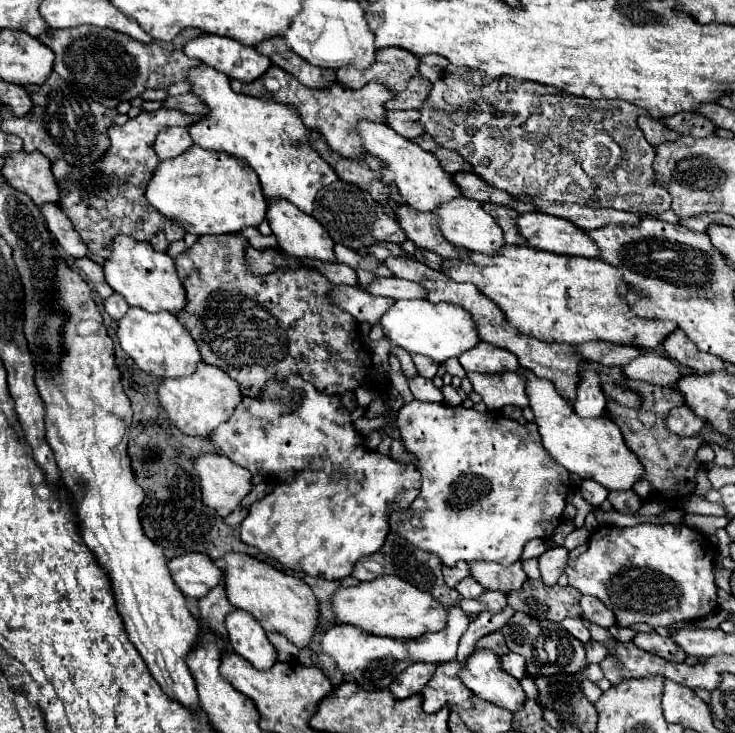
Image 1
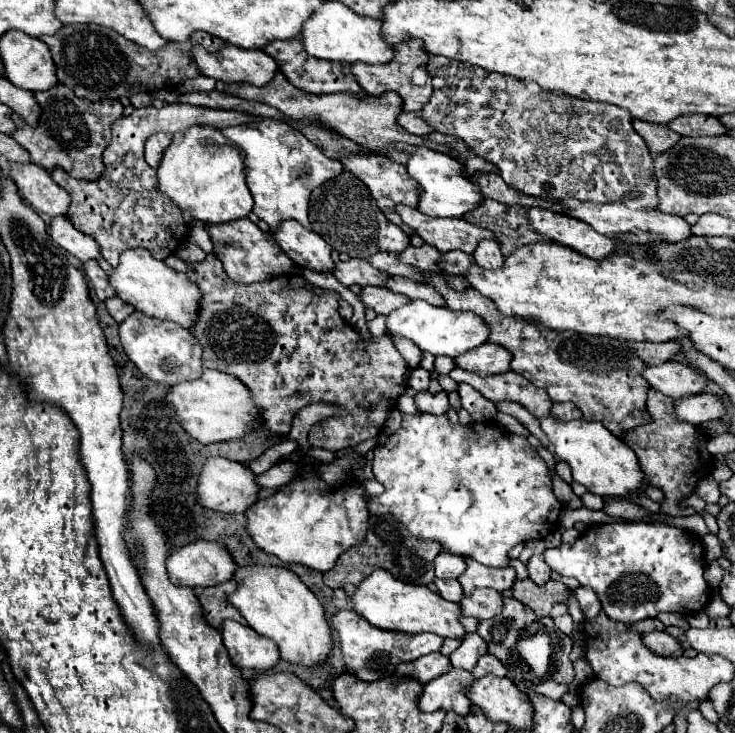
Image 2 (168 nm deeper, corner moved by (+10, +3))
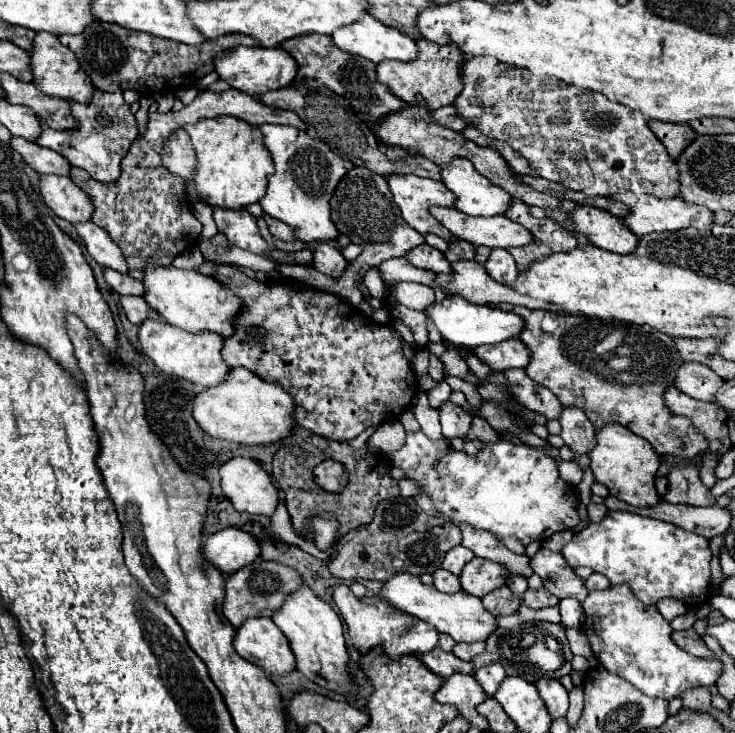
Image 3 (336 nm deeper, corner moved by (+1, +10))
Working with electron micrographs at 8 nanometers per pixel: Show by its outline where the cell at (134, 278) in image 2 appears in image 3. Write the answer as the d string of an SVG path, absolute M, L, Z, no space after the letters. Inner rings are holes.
M147 262L143 268L143 286L145 286L145 302L155 308L165 322L183 328L187 332L217 332L221 336L231 336L235 312L239 312L241 304L233 292L219 286L219 282L211 276L199 274L195 270L183 270L175 266L157 266Z

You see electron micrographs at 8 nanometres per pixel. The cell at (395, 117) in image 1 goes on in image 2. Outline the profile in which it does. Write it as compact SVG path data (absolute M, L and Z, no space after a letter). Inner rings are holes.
M414 111L414 113L402 113L398 117L398 123L402 123L402 127L414 135L430 135L434 129L430 125L424 123L420 111Z

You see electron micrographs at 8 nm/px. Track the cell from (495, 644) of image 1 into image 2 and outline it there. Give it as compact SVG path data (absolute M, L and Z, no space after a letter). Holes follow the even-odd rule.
M468 633L466 639L462 641L462 645L450 655L450 663L452 663L452 667L472 671L476 661L484 653L486 653L486 643L482 641L482 637L476 635L476 633Z

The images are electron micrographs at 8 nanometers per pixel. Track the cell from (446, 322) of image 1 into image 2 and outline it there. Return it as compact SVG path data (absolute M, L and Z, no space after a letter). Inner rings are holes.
M412 301L392 311L386 317L386 325L388 325L388 333L412 339L422 351L428 351L432 355L448 355L448 357L460 355L460 353L450 353L450 351L466 353L468 349L484 345L490 335L486 321L480 315L470 313L470 311L452 311L448 307L434 307L426 301Z

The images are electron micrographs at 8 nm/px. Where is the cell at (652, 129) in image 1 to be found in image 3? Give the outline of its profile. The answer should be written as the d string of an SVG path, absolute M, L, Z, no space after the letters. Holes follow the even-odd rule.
M649 120L649 128L663 142L671 158L677 158L679 152L683 152L695 138L695 132L689 128L689 124L667 124L659 120Z

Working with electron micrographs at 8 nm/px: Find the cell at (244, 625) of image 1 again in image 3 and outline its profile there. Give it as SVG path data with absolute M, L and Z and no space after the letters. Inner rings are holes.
M249 618L235 634L239 656L257 664L269 674L287 674L295 668L295 656L287 638L271 618Z

